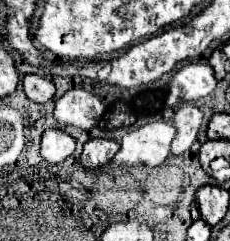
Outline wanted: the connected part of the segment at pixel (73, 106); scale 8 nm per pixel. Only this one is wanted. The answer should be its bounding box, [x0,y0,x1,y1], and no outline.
[55,88,105,130]

